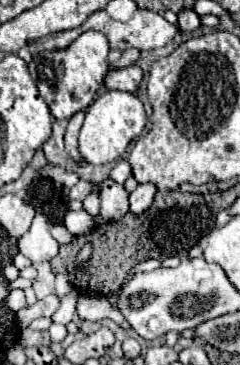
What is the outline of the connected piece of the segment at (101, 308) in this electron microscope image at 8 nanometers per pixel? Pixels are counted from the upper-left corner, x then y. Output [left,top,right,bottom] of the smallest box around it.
[76,294,130,330]

